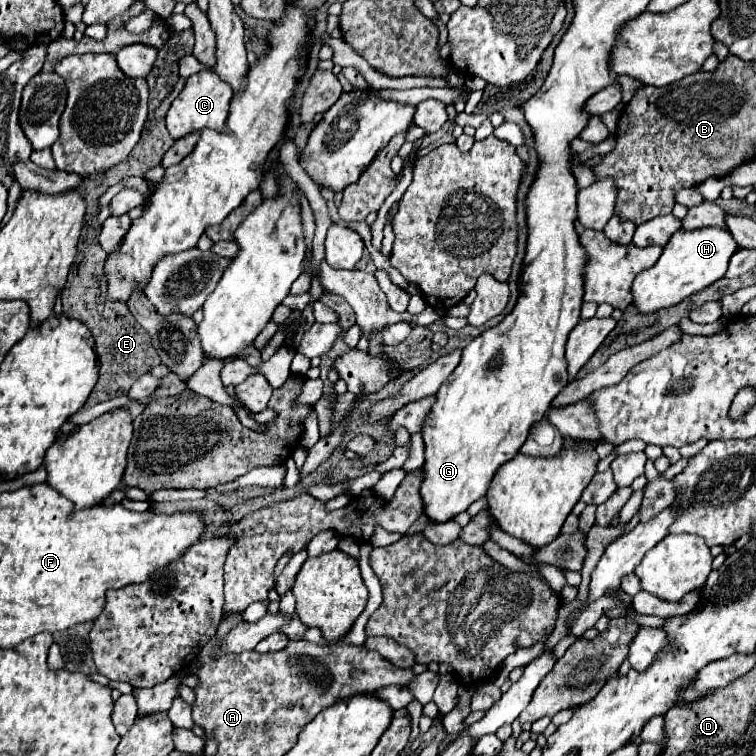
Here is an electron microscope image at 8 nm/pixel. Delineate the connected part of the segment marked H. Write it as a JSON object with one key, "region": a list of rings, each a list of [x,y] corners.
{"region":[[[717,227],[695,229],[695,231],[679,229],[663,247],[663,255],[659,257],[659,261],[645,273],[637,275],[633,283],[633,303],[641,313],[655,313],[657,309],[681,303],[685,297],[721,279],[727,271],[731,255],[737,249],[739,245],[727,229],[717,229]]]}

